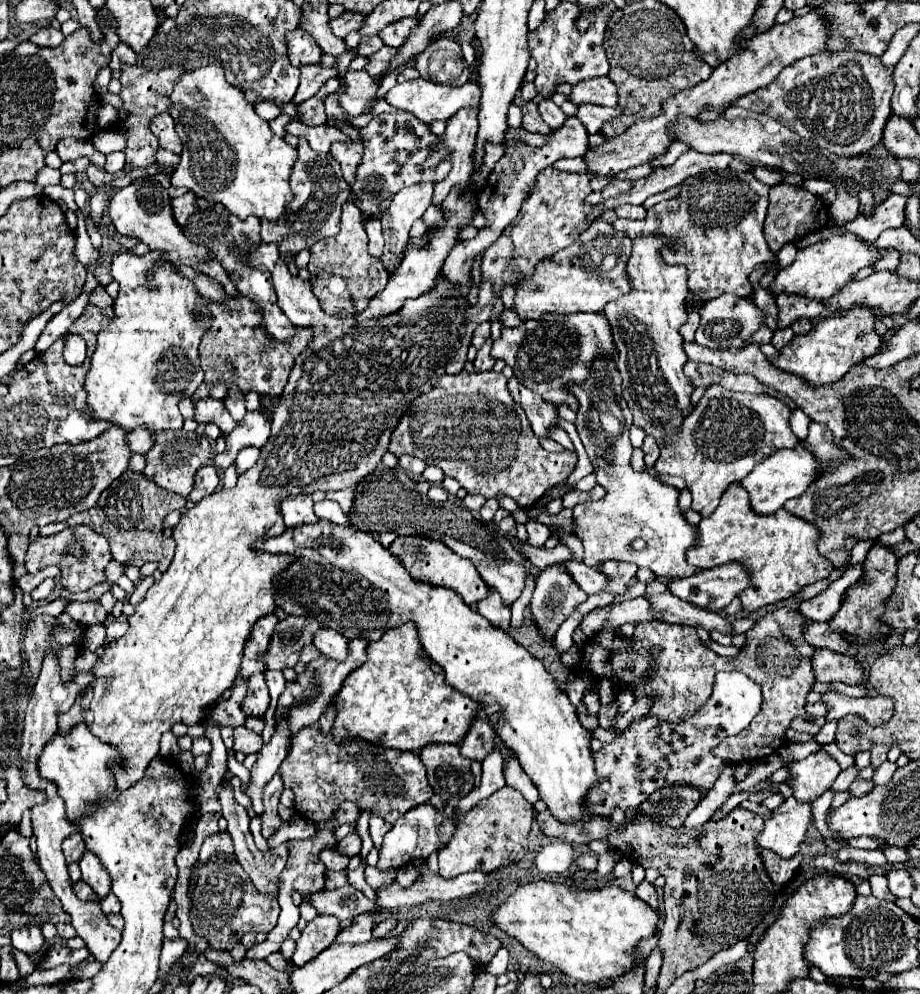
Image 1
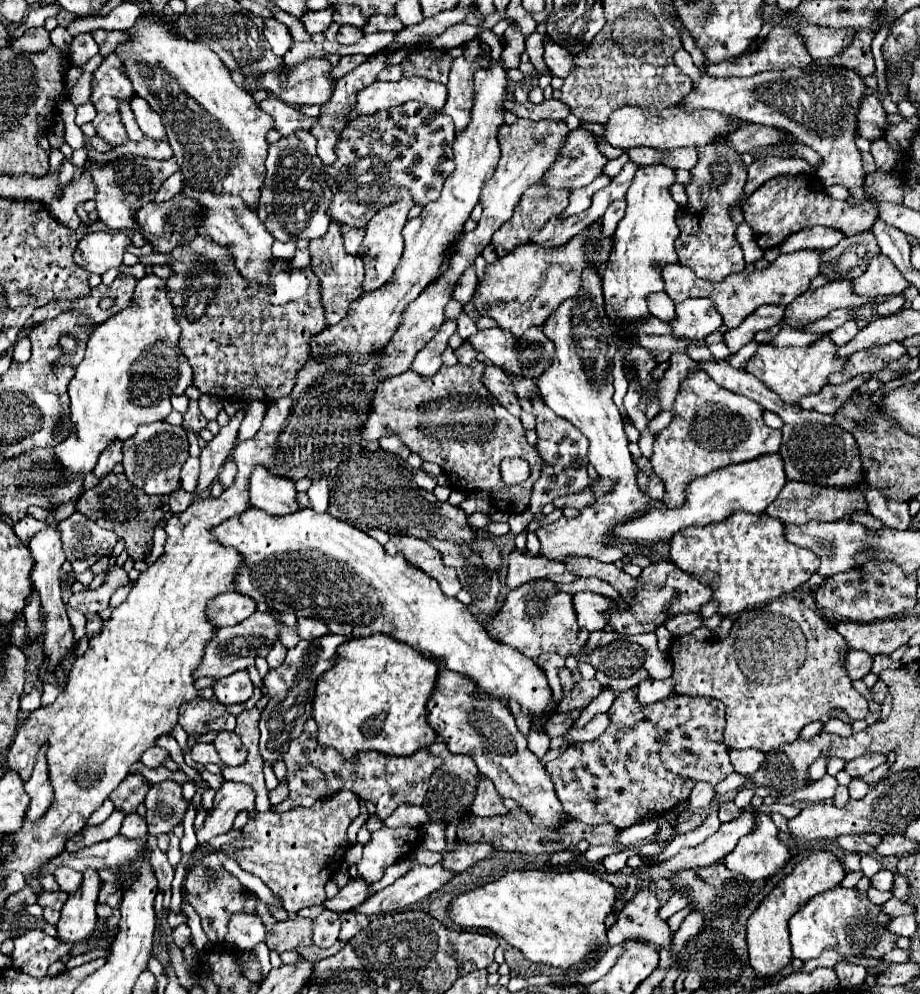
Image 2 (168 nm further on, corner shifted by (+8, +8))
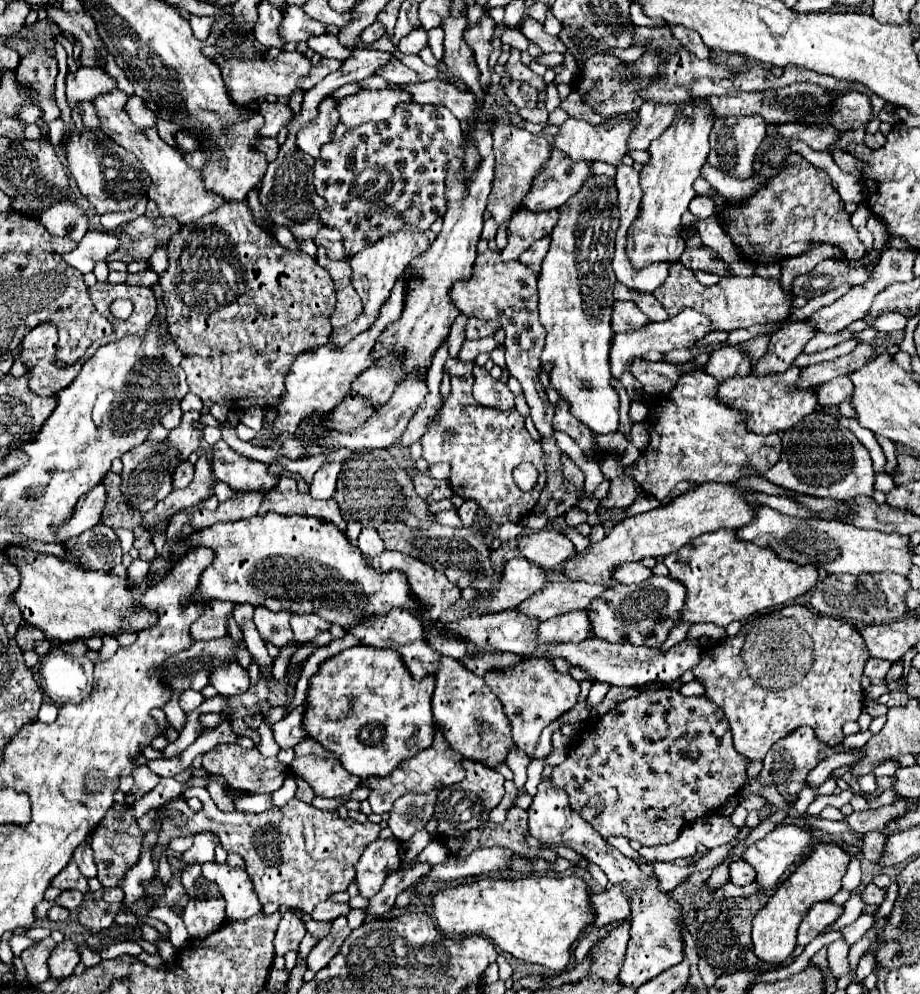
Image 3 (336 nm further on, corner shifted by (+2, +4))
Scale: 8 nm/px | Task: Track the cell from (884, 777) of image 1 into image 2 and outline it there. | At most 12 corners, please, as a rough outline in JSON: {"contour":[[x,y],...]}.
{"contour":[[858,780],[850,782],[850,798],[862,800],[868,794],[868,784]]}

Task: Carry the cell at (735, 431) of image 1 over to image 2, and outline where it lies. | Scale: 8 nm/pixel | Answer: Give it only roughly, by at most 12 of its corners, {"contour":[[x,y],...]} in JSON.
{"contour":[[686,376],[656,434],[668,508],[684,486],[780,448],[754,400]]}

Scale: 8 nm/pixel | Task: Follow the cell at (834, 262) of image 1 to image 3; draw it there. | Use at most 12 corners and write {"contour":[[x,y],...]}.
{"contour":[[682,262],[652,292],[676,316],[694,308],[712,330],[788,318],[780,278],[728,276],[704,288]]}

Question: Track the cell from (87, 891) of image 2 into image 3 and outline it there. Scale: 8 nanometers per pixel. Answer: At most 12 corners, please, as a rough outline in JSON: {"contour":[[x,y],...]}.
{"contour":[[60,942],[50,960],[50,974],[66,978],[80,962],[78,944]]}

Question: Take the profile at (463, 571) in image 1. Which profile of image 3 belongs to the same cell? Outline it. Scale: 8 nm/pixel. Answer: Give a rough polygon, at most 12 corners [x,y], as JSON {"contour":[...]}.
{"contour":[[384,550],[372,568],[402,570],[414,596],[436,620],[460,600],[442,572]]}

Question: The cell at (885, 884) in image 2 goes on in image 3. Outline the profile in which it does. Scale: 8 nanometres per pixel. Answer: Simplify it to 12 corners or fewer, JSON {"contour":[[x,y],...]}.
{"contour":[[868,884],[862,892],[864,904],[882,904],[886,888]]}

